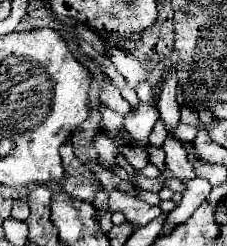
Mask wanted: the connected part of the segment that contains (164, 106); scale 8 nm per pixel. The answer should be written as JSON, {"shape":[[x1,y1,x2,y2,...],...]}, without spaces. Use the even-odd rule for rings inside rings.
{"shape":[[172,75,164,81,164,89,158,99,158,111,168,127,176,127,180,123,180,105,176,101,176,79]]}

